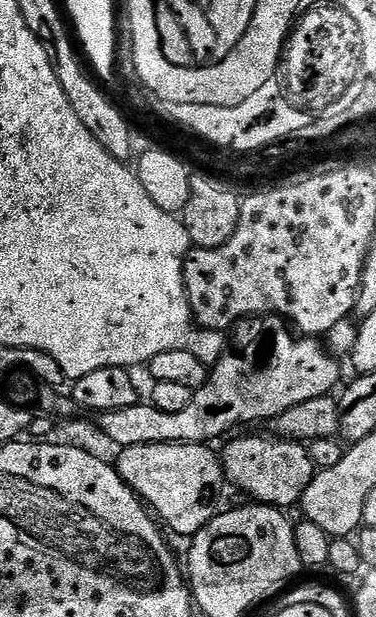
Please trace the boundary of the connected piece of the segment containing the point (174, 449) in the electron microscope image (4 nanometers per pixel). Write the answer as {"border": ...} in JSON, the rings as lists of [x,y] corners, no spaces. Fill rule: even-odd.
{"border":[[[152,443],[140,447],[128,447],[117,455],[116,468],[124,483],[133,493],[138,494],[152,510],[153,516],[167,530],[179,533],[185,539],[193,538],[195,533],[217,517],[219,506],[210,505],[218,497],[224,486],[222,458],[213,453],[209,444],[165,445]]]}

